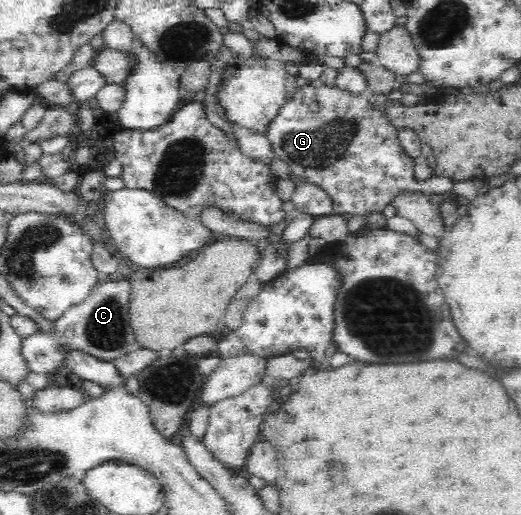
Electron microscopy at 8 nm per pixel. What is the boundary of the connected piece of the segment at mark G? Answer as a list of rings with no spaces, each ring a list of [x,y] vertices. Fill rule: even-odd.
[[[315,83],[298,87],[296,92],[294,92],[294,96],[292,96],[292,98],[290,98],[290,100],[288,100],[282,108],[280,108],[276,118],[270,122],[266,137],[268,137],[268,141],[272,143],[272,149],[274,149],[274,153],[276,153],[277,158],[288,164],[291,172],[290,176],[296,176],[299,180],[314,183],[326,190],[326,193],[330,195],[333,202],[333,215],[348,213],[353,216],[359,215],[363,217],[365,215],[380,212],[384,210],[386,206],[391,206],[393,204],[392,200],[396,200],[396,198],[398,198],[398,194],[404,194],[404,192],[409,192],[409,194],[421,192],[427,197],[430,195],[435,195],[445,198],[451,196],[452,188],[454,188],[454,184],[456,184],[456,180],[448,176],[435,176],[426,180],[416,179],[416,177],[414,177],[415,159],[412,158],[412,156],[408,156],[408,154],[404,151],[404,148],[400,145],[400,140],[398,139],[398,129],[390,123],[388,119],[386,119],[384,112],[374,109],[373,104],[369,101],[369,96],[355,95],[354,93],[339,89],[337,86],[329,87]]]

